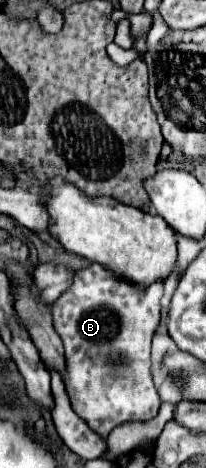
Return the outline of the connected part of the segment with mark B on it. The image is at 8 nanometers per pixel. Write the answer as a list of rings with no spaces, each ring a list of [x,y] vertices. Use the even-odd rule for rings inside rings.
[[[91,264],[75,274],[71,288],[53,304],[53,322],[65,344],[65,388],[73,402],[73,410],[103,438],[107,438],[115,426],[127,420],[151,420],[159,410],[161,402],[151,380],[149,352],[153,332],[159,326],[161,296],[161,280],[141,290],[117,278],[109,268]],[[109,354],[125,356],[123,364],[113,366],[107,362]]]

